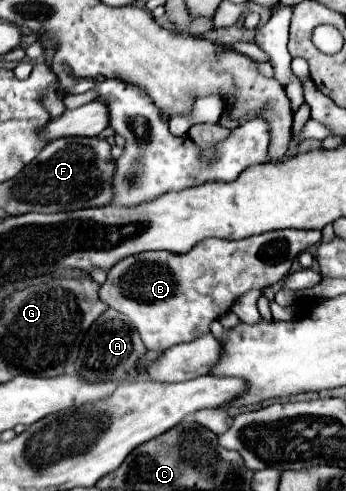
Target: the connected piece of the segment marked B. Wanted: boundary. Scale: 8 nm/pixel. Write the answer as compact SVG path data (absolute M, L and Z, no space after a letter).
M274 230L244 240L206 238L186 254L174 254L166 250L142 252L138 256L132 254L122 258L108 270L106 282L100 286L100 300L132 320L148 350L168 350L176 344L192 342L194 338L208 334L210 322L216 320L220 314L228 312L232 302L244 292L252 288L260 290L280 282L290 272L292 260L300 252L318 244L320 238L322 238L320 230Z

